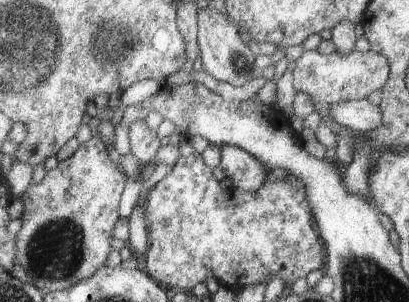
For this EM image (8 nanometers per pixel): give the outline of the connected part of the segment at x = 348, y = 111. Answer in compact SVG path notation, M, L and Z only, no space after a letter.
M347 101L330 106L330 114L341 126L367 134L383 124L383 111L370 101Z

